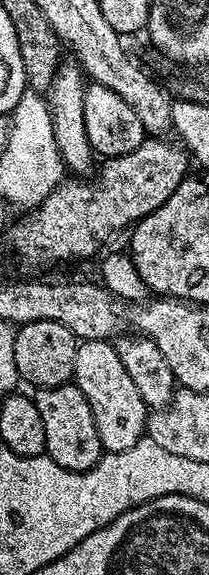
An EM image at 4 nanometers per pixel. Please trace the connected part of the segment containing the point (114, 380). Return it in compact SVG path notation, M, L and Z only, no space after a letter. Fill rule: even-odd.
M85 339L75 348L75 386L85 393L89 409L93 409L93 425L97 425L97 437L101 437L104 452L124 451L137 445L147 429L149 408L133 386L121 357L117 357L114 342L105 339Z

